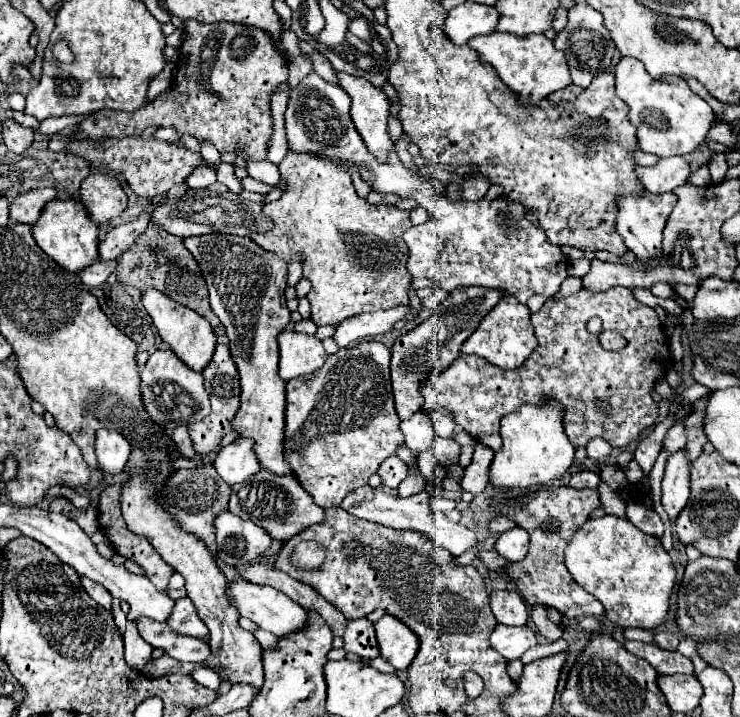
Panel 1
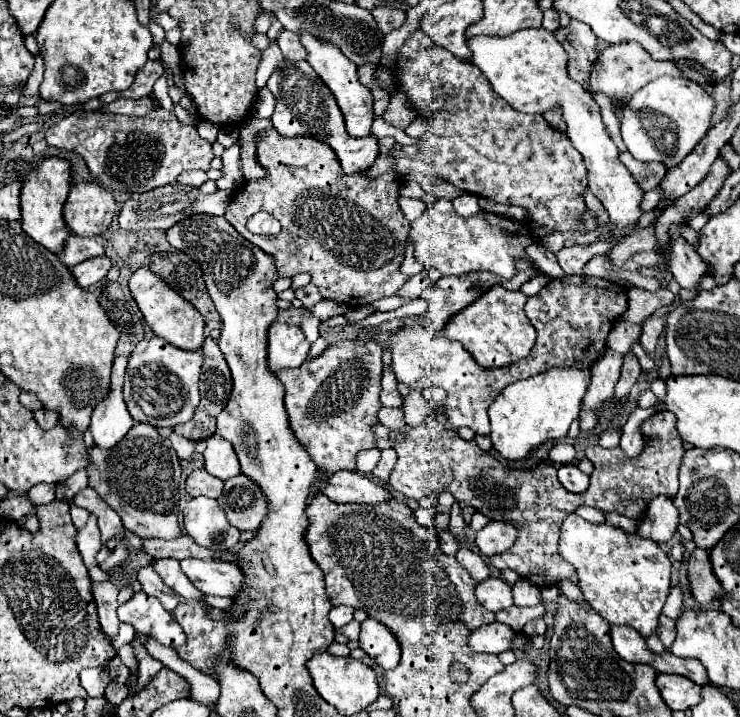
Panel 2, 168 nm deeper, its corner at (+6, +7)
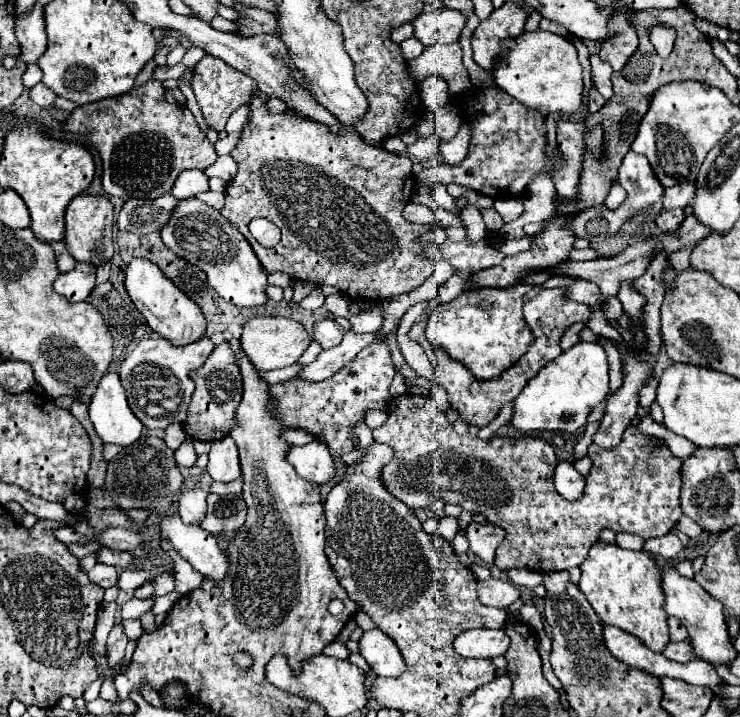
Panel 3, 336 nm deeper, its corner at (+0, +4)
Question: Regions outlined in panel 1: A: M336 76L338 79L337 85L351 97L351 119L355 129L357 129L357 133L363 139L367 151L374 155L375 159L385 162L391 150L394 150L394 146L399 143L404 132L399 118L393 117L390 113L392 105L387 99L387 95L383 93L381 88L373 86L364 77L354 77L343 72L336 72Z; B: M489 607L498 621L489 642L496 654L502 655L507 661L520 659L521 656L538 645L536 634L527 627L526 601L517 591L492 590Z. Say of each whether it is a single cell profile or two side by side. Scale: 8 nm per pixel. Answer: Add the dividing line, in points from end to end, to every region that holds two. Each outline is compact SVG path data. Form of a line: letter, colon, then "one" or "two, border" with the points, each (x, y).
A: two, border (389, 111), (385, 125), (393, 146)
B: two, border (498, 624), (512, 625), (525, 625)

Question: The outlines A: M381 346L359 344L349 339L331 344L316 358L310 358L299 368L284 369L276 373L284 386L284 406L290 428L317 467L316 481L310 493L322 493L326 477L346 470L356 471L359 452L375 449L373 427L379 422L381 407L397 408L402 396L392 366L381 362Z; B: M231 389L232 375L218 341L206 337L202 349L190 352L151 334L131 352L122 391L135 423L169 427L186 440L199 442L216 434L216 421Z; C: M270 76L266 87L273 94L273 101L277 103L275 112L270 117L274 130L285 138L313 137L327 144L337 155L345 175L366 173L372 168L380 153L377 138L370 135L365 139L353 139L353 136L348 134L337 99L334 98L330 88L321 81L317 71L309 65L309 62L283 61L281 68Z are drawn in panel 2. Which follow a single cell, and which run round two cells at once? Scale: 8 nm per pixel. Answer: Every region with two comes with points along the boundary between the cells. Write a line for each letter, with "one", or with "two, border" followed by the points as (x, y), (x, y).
A: two, border (383, 364), (379, 394), (382, 406)
B: two, border (202, 349), (202, 362), (198, 379), (199, 404), (188, 421), (178, 423), (172, 428)
C: one

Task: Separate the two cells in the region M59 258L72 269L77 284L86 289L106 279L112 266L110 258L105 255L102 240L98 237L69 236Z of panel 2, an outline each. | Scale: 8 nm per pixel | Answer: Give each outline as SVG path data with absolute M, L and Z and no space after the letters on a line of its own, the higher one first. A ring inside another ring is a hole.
M72 235L65 242L65 249L59 258L69 269L88 258L105 255L101 238Z
M108 256L91 257L72 267L73 275L81 288L90 288L96 282L106 279L112 263Z

